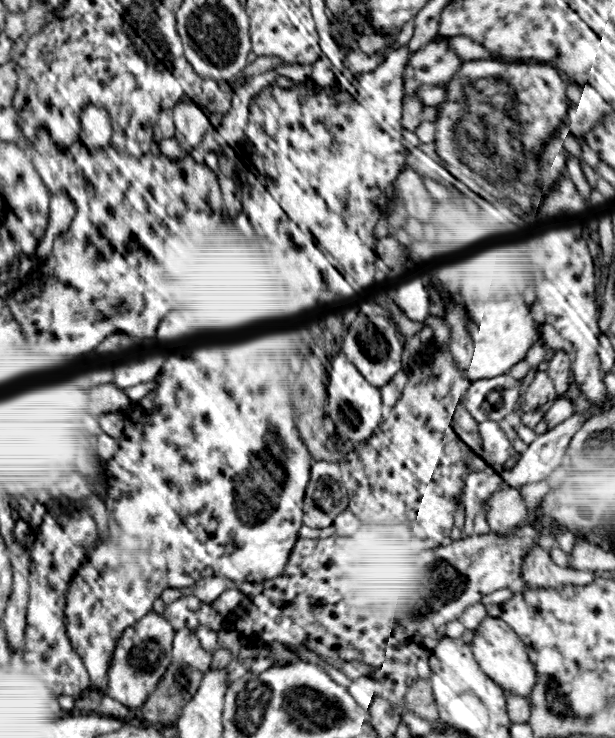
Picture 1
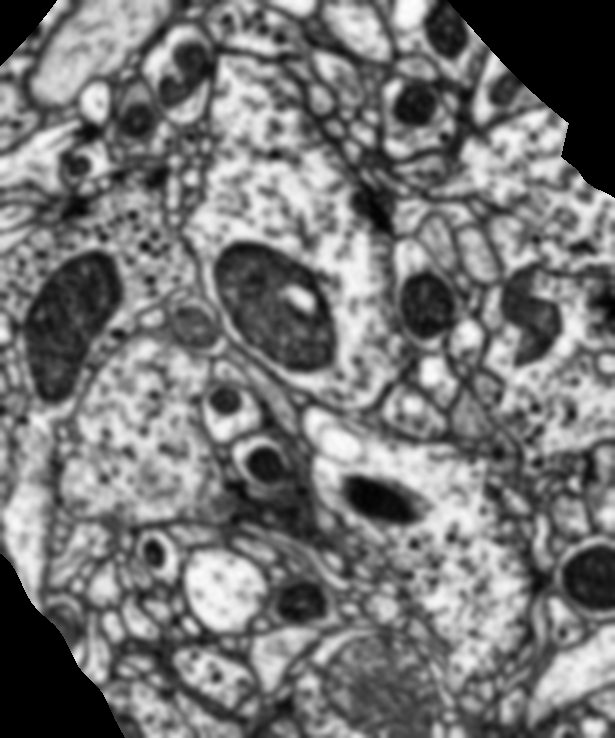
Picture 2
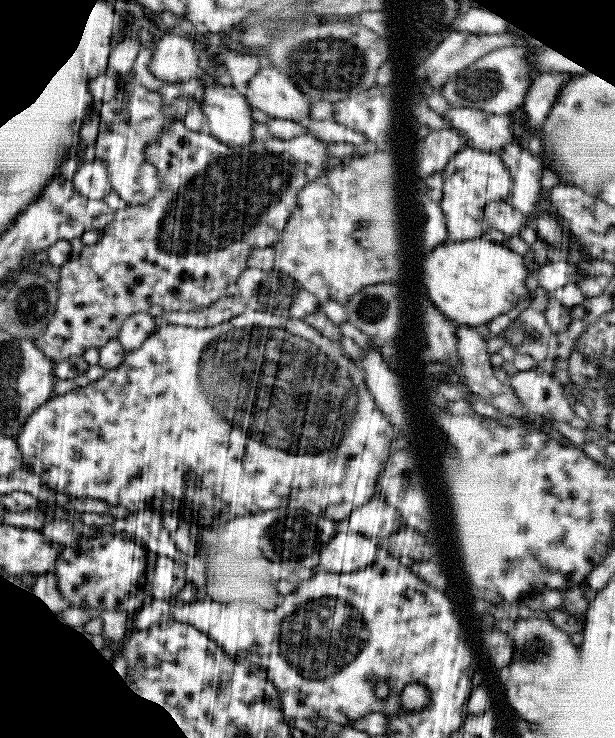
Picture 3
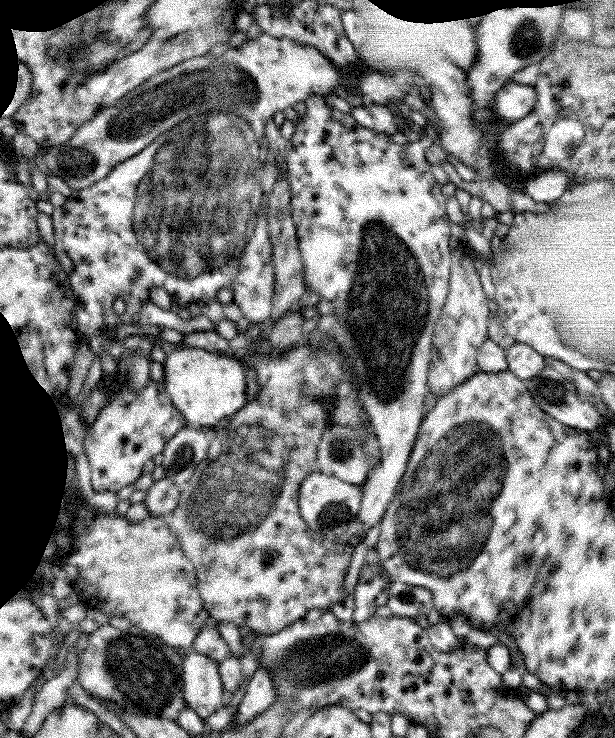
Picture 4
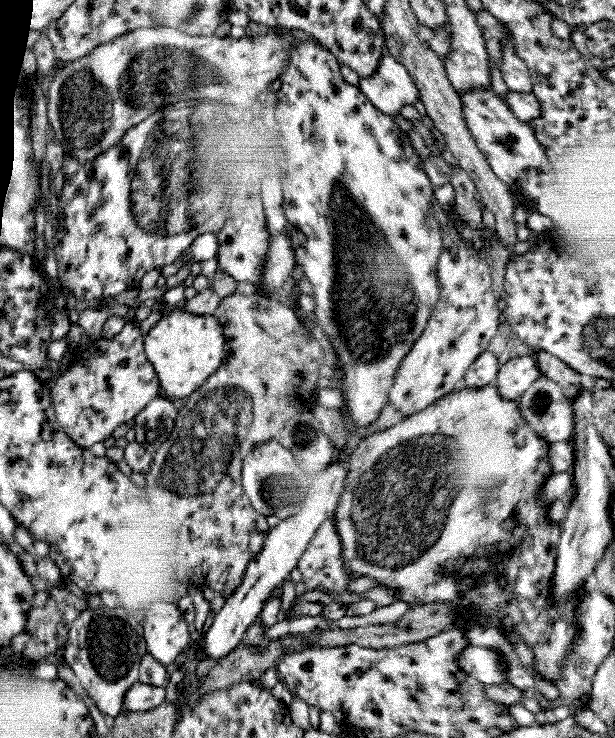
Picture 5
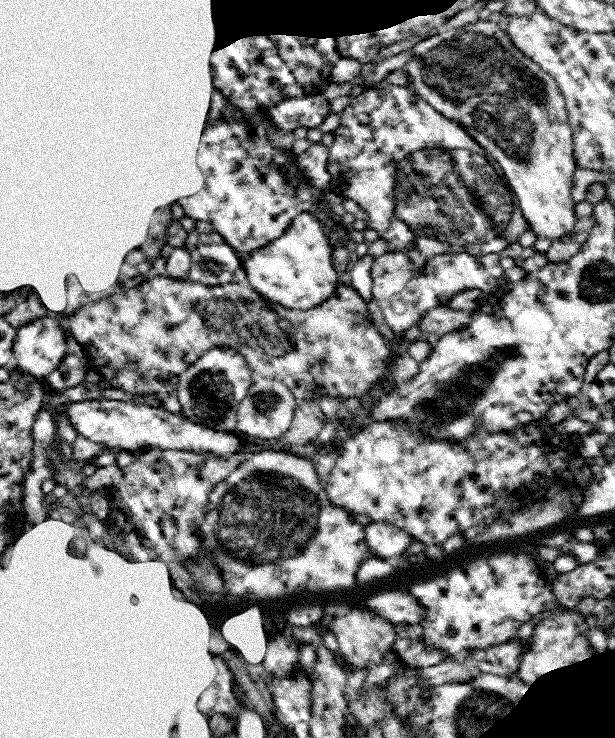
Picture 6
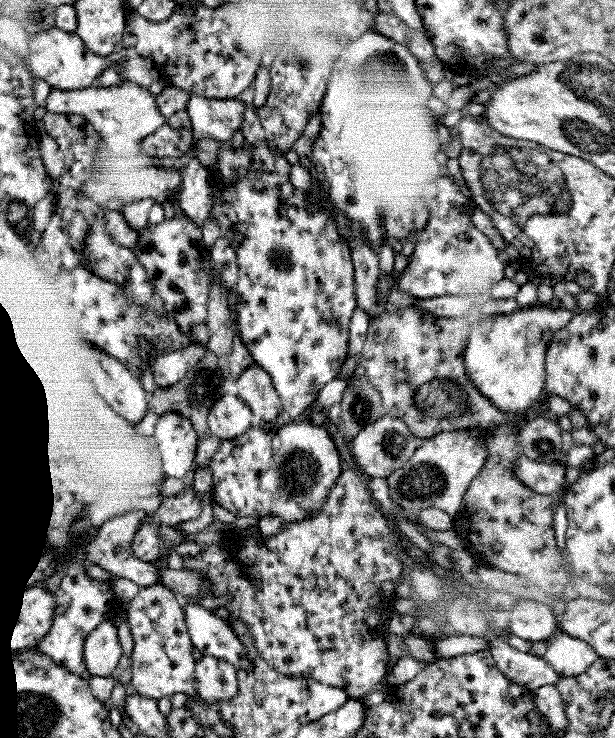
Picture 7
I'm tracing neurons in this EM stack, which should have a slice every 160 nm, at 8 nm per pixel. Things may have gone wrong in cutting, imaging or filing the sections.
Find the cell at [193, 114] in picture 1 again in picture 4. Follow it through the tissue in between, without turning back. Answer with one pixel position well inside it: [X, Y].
[460, 139]

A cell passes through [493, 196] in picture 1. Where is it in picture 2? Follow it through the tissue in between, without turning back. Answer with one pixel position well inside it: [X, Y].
[377, 693]

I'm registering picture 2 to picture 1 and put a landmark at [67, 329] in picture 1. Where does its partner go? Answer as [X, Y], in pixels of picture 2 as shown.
[537, 296]

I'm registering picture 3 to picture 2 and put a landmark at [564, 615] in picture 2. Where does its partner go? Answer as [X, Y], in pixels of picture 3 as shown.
[568, 612]

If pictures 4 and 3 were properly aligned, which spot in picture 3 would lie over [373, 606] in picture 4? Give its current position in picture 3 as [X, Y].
[238, 278]

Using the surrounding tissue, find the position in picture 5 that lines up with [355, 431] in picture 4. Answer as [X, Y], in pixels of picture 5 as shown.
[321, 411]

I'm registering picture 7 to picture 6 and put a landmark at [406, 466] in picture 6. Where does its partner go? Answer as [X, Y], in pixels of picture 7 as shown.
[301, 338]

